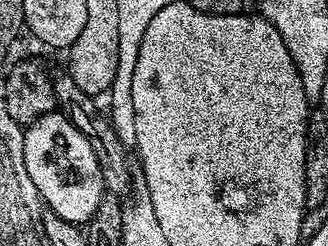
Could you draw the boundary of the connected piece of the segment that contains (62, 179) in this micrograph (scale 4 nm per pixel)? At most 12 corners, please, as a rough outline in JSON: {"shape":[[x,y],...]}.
{"shape":[[63,113],[24,130],[41,203],[86,224],[106,197],[90,140]]}

